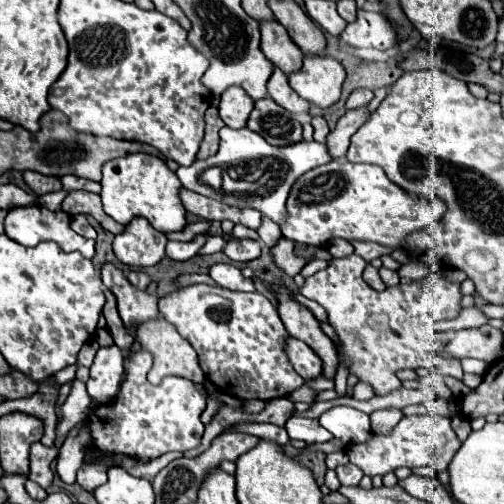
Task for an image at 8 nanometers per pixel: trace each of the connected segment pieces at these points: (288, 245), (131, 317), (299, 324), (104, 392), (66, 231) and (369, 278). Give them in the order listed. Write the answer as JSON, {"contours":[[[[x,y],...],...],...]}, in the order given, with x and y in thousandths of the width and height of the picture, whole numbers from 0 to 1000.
{"contours":[[[[554,474],[554,482],[546,482],[546,490],[534,494],[534,502],[538,502],[546,526],[558,538],[565,538],[573,550],[585,550],[597,538],[597,530],[605,526],[605,514],[597,514],[581,502],[581,482],[569,474]]],[[[204,526],[200,554],[208,569],[220,573],[220,581],[232,589],[232,613],[252,653],[272,641],[312,633],[312,589],[268,573],[240,534],[228,526]]],[[[546,562],[542,573],[554,597],[554,629],[562,633],[569,661],[609,681],[637,708],[645,752],[665,752],[669,728],[673,728],[673,704],[661,677],[637,657],[633,637],[621,629],[621,621],[597,609],[593,601],[585,601],[577,593],[577,581],[558,562]]],[[[200,688],[188,704],[181,724],[181,748],[173,756],[177,784],[196,796],[212,800],[236,780],[236,760],[244,748],[244,700],[236,688]]],[[[58,407],[58,411],[30,411],[18,419],[18,427],[10,431],[10,466],[18,466],[26,478],[54,486],[54,490],[69,490],[85,478],[105,478],[113,482],[125,498],[157,498],[165,510],[181,514],[188,506],[188,478],[161,470],[157,462],[149,462],[141,454],[141,427],[133,427],[129,419],[97,419],[81,407]]],[[[736,526],[724,530],[724,538],[720,538],[720,554],[724,554],[724,562],[728,562],[732,569],[740,569],[740,573],[748,573],[748,577],[760,577],[760,573],[764,573],[764,562],[756,558],[752,538],[748,538],[744,530],[736,530]]]]}

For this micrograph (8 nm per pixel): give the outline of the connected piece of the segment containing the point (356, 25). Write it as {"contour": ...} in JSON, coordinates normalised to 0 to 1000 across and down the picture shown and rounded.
{"contour":[[[712,18],[708,38],[677,65],[677,81],[708,97],[776,97],[788,89],[788,65],[760,30]]]}

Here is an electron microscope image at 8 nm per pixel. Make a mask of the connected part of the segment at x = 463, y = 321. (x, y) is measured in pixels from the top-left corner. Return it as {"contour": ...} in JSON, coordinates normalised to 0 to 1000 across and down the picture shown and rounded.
{"contour":[[[935,609],[935,613],[919,613],[911,629],[895,633],[895,637],[875,637],[867,641],[871,657],[907,657],[907,653],[931,653],[931,649],[954,649],[970,637],[970,629],[962,629],[962,621],[954,621],[954,613]]]}

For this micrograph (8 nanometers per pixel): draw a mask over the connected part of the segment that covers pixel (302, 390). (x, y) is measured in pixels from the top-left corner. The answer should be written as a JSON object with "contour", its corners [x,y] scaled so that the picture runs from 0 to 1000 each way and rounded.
{"contour":[[[601,764],[601,768],[593,768],[593,776],[581,776],[581,780],[573,784],[573,792],[577,792],[577,796],[621,800],[621,792],[625,792],[625,776],[621,776],[621,772],[613,772],[609,764]]]}

